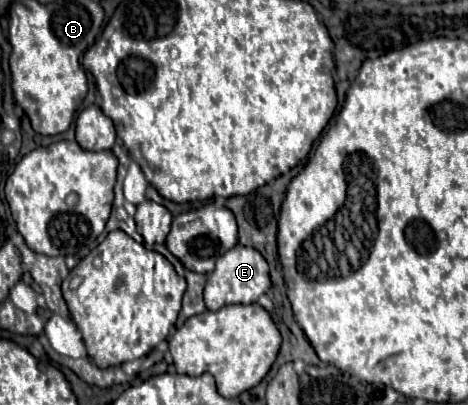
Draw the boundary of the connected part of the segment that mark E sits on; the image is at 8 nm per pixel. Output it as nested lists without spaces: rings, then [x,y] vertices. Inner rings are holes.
[[[236,243],[230,251],[226,251],[216,259],[216,269],[206,279],[204,303],[210,311],[218,311],[220,307],[232,305],[232,303],[242,303],[242,305],[256,303],[270,289],[270,285],[272,281],[268,275],[268,263],[260,255],[260,251],[256,251],[254,247]]]

